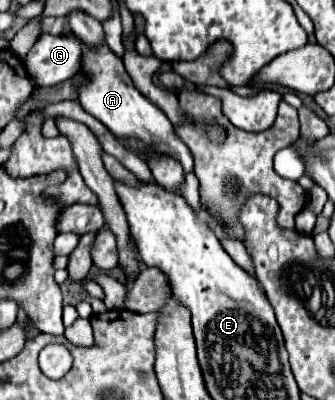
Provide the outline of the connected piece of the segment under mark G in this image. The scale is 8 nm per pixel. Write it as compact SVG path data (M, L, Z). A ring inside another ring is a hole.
M43 33L25 59L27 73L41 87L57 85L79 73L83 55L81 49L83 43L73 33L69 35Z

